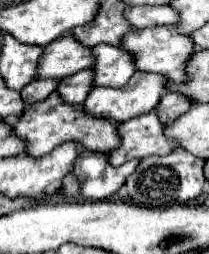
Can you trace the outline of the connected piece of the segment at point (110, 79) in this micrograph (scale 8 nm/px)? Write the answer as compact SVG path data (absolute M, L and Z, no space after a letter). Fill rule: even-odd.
M100 45L92 49L94 53L94 85L102 87L124 87L128 79L134 75L132 55L126 53L122 47L114 45Z

